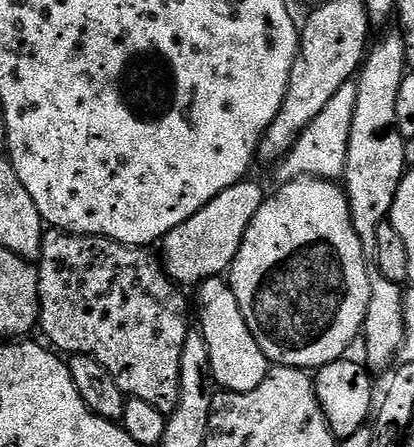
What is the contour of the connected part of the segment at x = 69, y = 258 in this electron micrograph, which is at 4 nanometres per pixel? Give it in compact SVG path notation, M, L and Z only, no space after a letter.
M48 229L43 235L43 243L39 249L37 259L39 272L38 329L43 330L44 336L48 338L46 341L56 351L64 352L63 350L67 350L68 355L84 354L93 360L97 360L97 364L101 364L101 368L105 368L105 372L109 372L109 376L113 376L113 380L117 380L117 388L121 388L121 392L126 394L128 398L145 400L145 404L153 404L153 408L157 408L161 413L169 416L179 403L181 352L185 348L185 336L189 329L189 323L187 323L187 298L183 295L186 293L176 283L172 282L171 277L167 275L162 261L156 255L154 258L150 254L151 252L150 249L141 246L126 246L120 242L113 241L111 238L94 238L92 234L67 234L63 230Z

